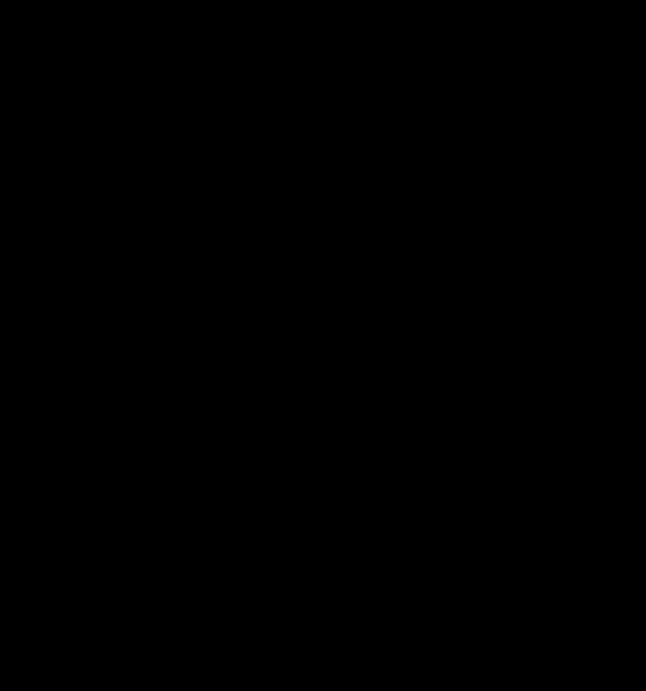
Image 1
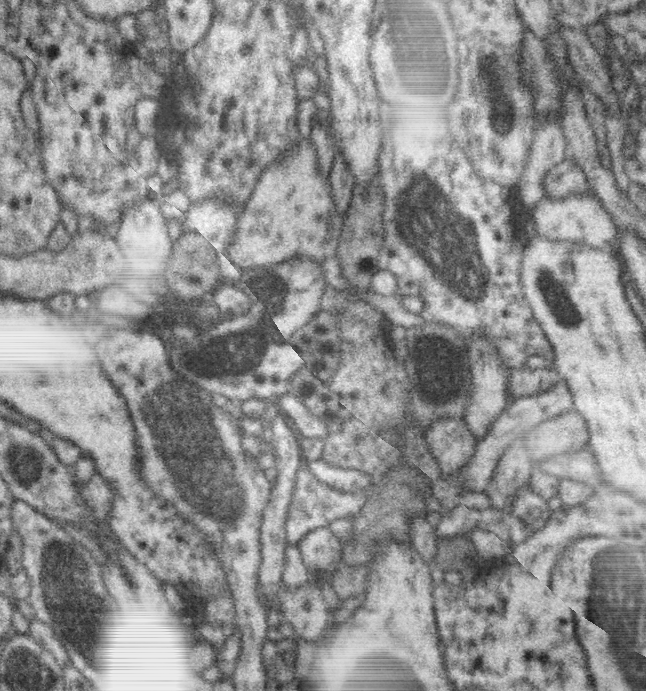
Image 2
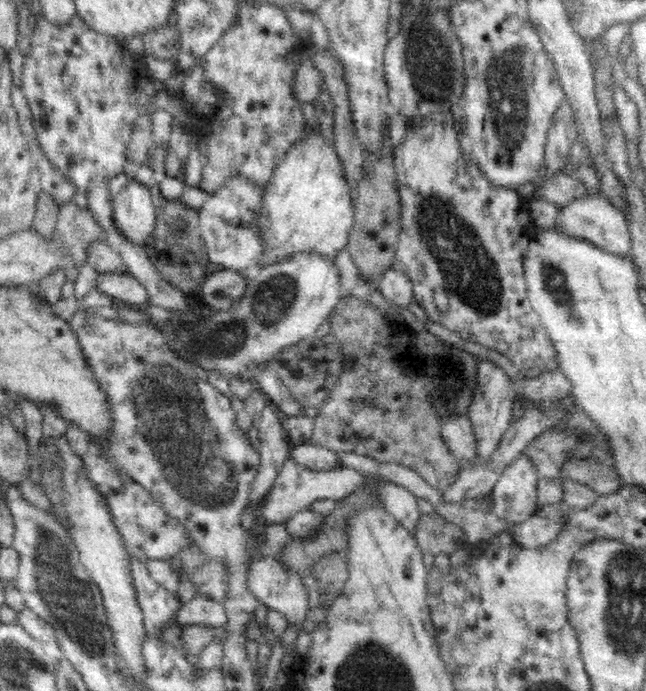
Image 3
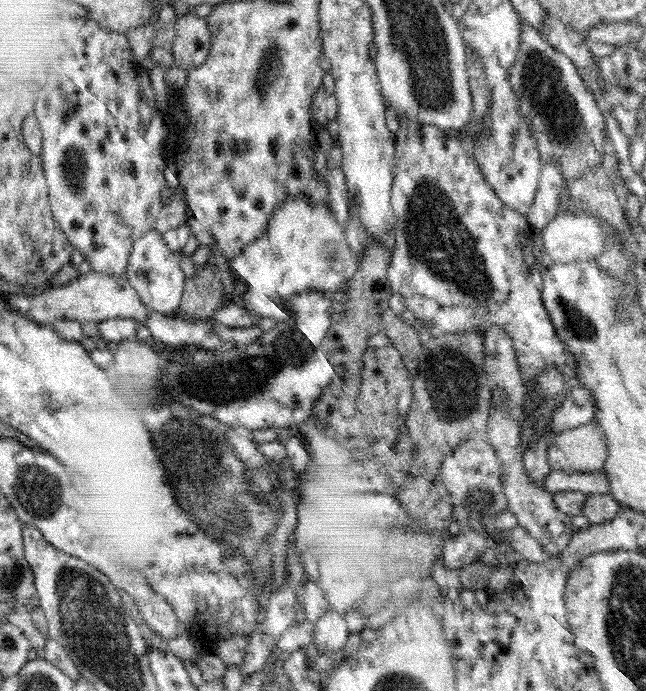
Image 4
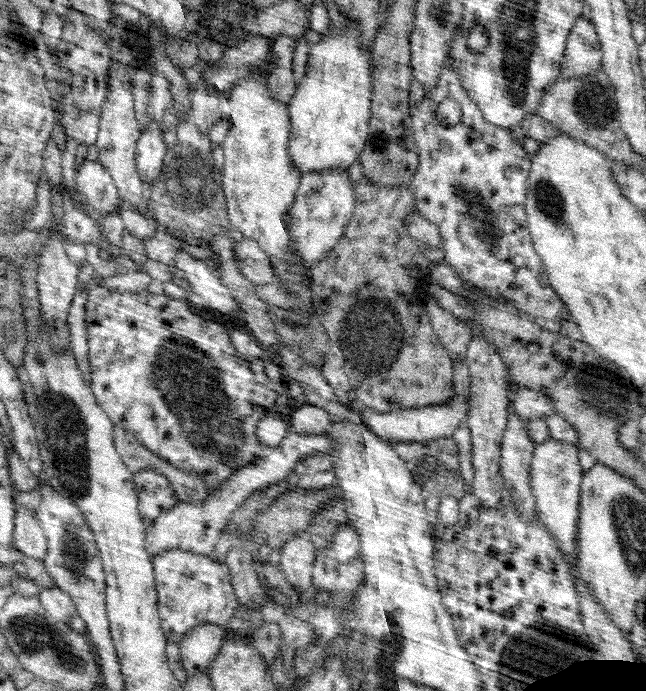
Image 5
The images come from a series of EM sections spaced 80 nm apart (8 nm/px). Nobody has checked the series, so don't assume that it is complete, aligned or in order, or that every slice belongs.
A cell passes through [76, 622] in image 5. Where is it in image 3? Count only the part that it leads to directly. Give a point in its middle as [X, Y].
[42, 632]

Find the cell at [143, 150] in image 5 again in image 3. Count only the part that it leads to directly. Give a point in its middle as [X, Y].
[135, 213]

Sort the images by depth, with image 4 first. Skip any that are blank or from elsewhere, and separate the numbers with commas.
4, 2, 3, 5

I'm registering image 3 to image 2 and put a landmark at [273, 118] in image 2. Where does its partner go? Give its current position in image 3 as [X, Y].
[285, 129]

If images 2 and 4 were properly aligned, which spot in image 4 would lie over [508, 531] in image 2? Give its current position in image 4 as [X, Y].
[527, 542]

